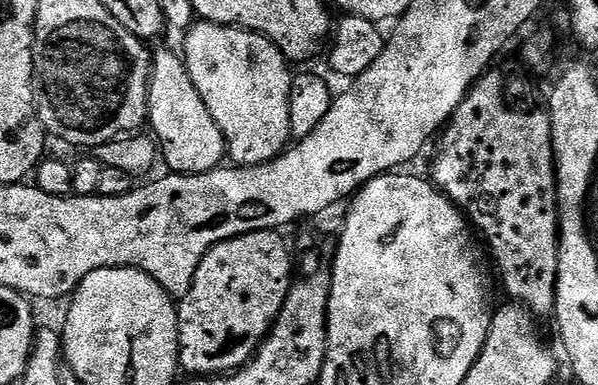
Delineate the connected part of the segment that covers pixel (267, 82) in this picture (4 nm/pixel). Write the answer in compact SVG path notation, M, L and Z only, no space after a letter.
M199 21L186 30L184 37L187 38L183 41L181 56L187 63L193 87L197 87L201 99L205 99L205 107L209 107L209 115L221 127L230 160L235 160L232 162L236 166L260 165L278 157L292 140L289 95L293 69L283 52L265 35L240 29L238 25L214 25L212 21Z

